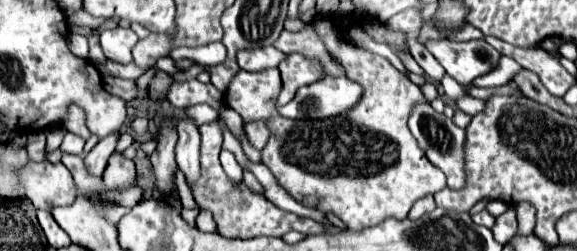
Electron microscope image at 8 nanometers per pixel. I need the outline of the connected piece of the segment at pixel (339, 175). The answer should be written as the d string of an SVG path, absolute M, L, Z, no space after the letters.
M319 20L315 28L321 34L329 52L339 56L339 62L347 70L347 78L363 86L363 98L347 114L339 114L335 118L325 118L325 120L289 120L279 116L275 110L275 98L279 96L283 84L277 68L269 68L263 72L241 70L231 80L223 96L223 102L235 112L239 112L245 124L257 120L267 122L267 128L271 130L271 138L267 146L261 150L261 162L271 170L277 184L285 188L287 194L293 196L297 202L317 208L323 214L333 212L339 220L343 220L349 226L349 230L363 230L367 226L377 226L389 216L403 220L407 218L415 200L427 194L435 194L447 186L445 174L437 166L427 162L427 156L423 154L423 150L419 150L407 126L407 120L411 116L411 106L417 106L419 102L427 102L427 98L423 96L421 88L415 86L401 72L397 72L387 58L349 44L339 32L335 32L335 26L329 20Z

